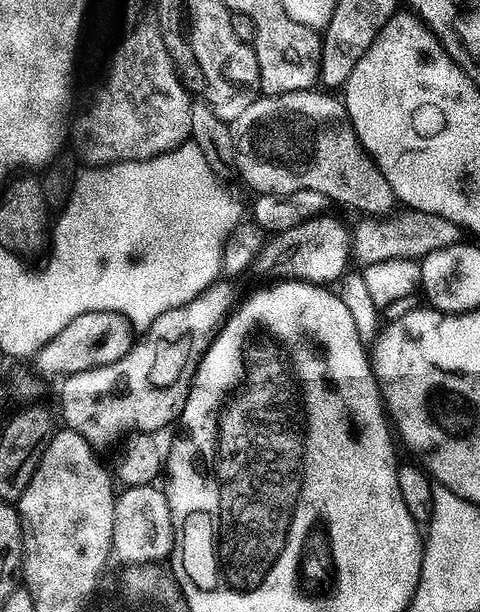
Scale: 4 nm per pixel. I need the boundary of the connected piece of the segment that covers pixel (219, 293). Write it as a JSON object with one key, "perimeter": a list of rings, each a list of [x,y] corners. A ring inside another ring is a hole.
{"perimeter":[[[221,278],[210,285],[191,304],[161,316],[147,329],[148,334],[144,342],[133,346],[118,362],[63,377],[59,381],[60,406],[58,405],[63,423],[71,431],[85,436],[93,446],[110,443],[119,428],[135,429],[137,432],[159,432],[167,429],[169,427],[167,424],[172,424],[175,420],[177,423],[186,406],[186,398],[192,385],[192,375],[195,374],[196,367],[204,357],[210,342],[220,331],[220,325],[228,319],[228,313],[234,307],[232,288],[227,283],[231,284],[227,279]]]}

